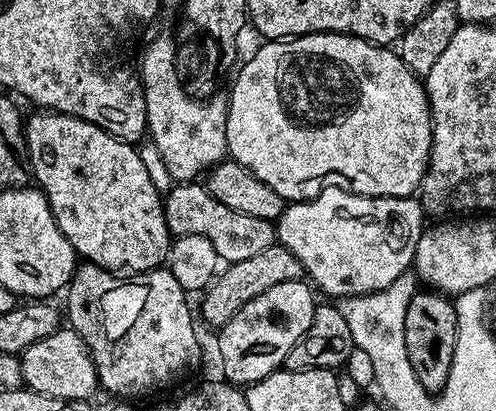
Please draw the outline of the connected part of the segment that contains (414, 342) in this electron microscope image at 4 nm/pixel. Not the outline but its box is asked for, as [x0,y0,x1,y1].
[404,289,458,392]

